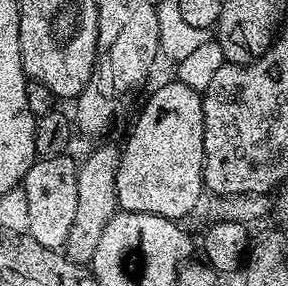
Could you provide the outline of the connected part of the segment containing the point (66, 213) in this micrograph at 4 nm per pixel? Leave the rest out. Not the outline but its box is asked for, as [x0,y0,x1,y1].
[23,155,78,250]

